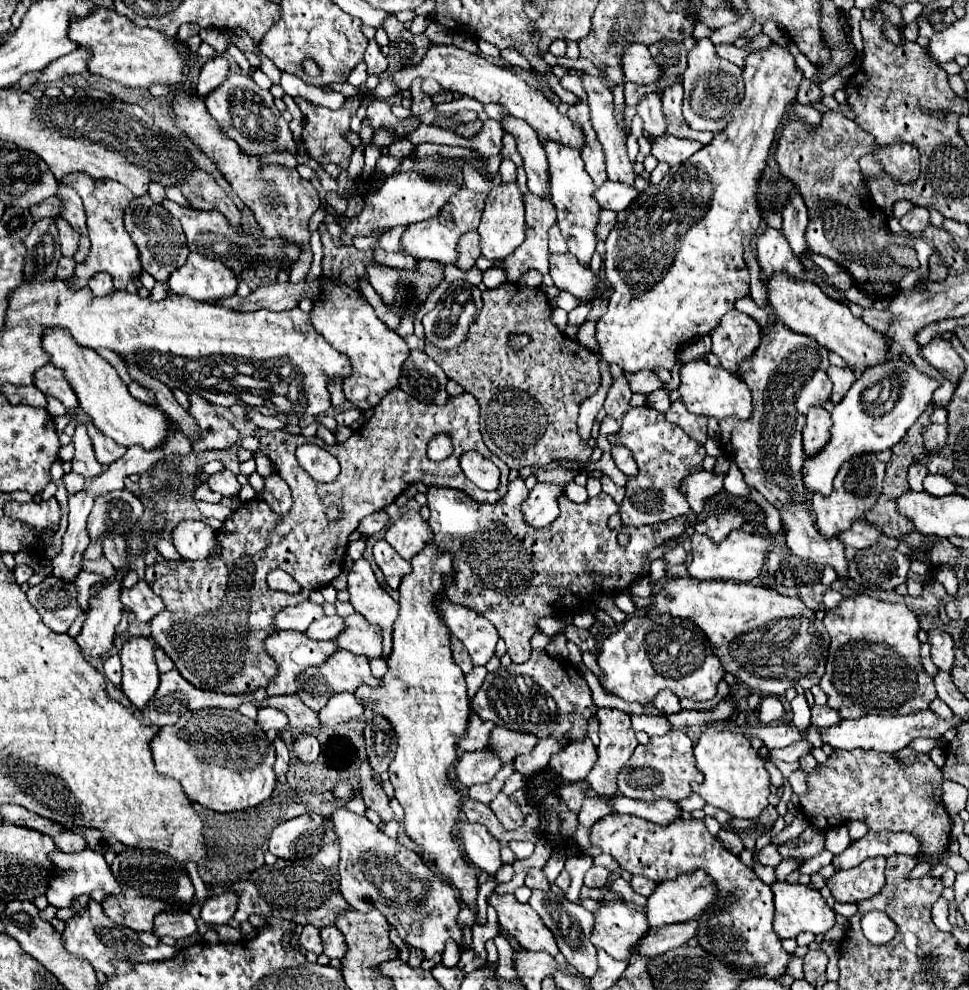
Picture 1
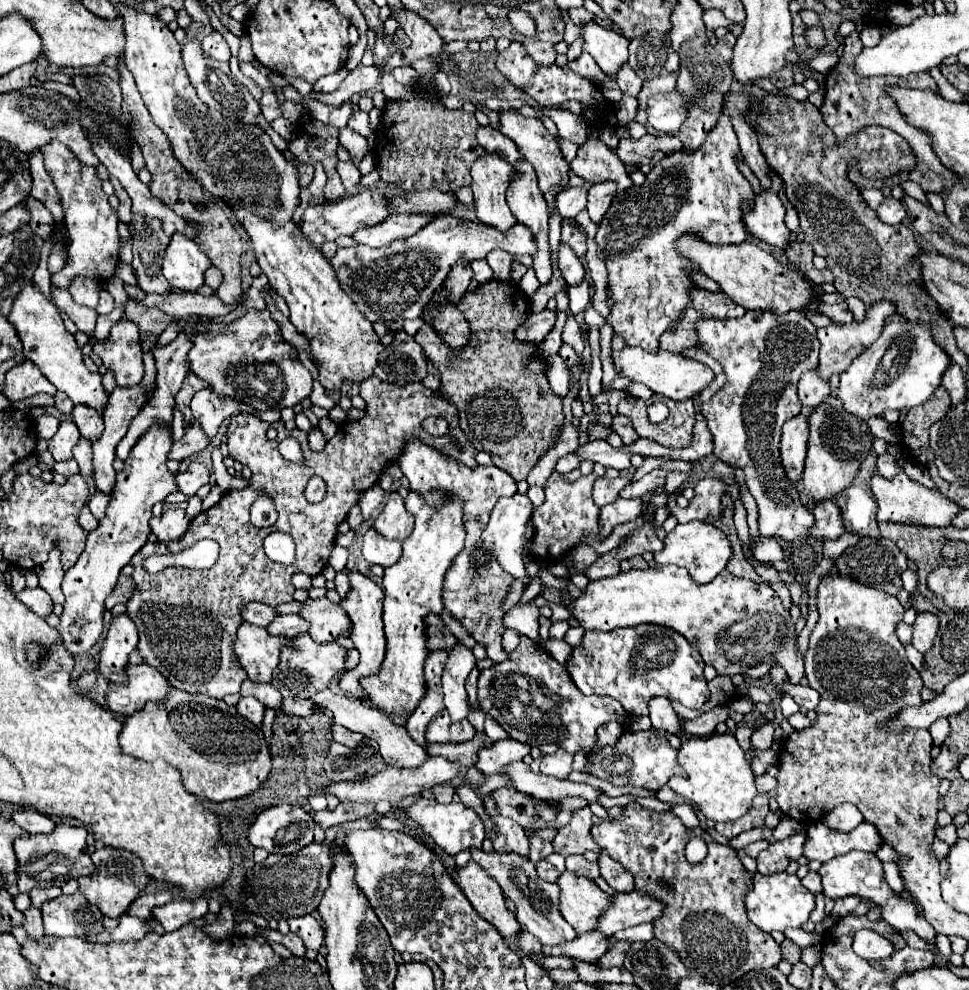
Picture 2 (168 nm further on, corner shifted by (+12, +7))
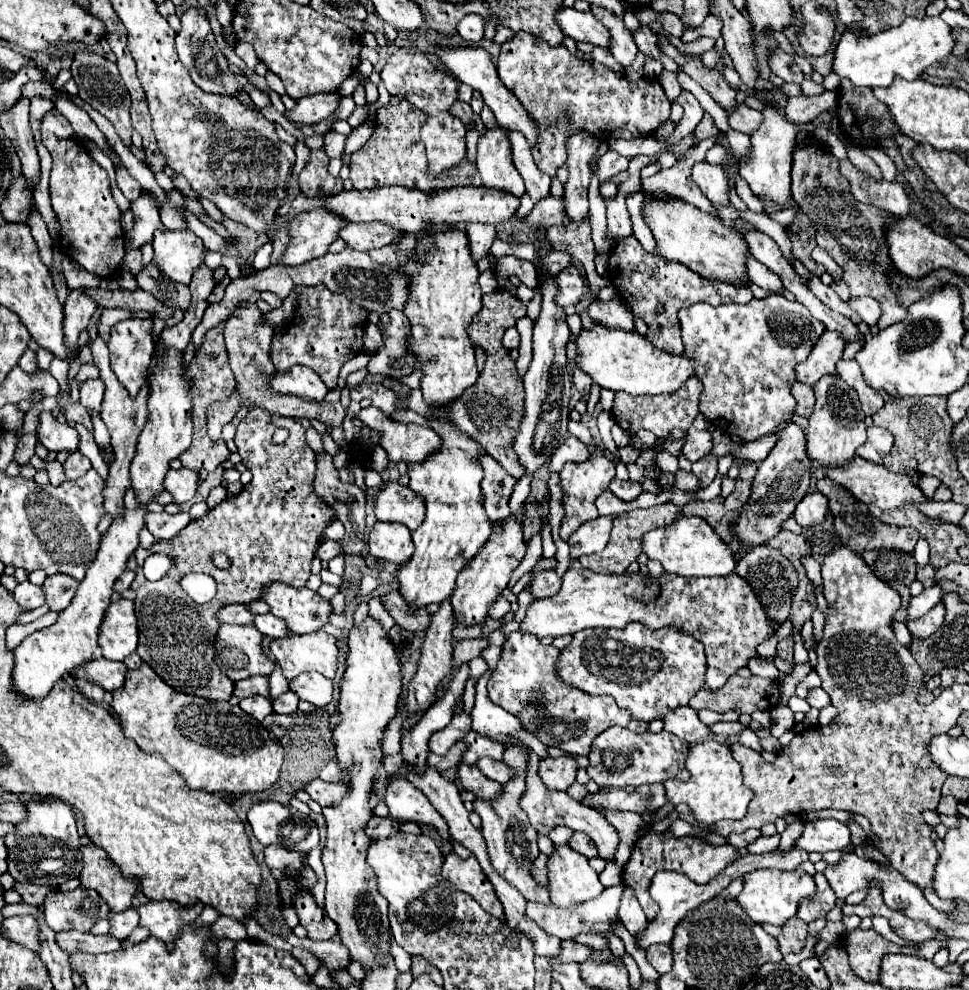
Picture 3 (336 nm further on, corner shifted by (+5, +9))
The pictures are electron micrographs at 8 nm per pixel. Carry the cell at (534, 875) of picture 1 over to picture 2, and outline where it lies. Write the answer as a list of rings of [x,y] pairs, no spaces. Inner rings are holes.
[[[489,794],[485,796],[485,806],[487,806],[489,816],[495,820],[497,828],[499,828],[499,836],[493,840],[494,849],[498,852],[515,852],[519,856],[529,858],[529,838],[525,836],[525,830],[517,822],[499,816],[495,812],[495,806],[489,798]]]

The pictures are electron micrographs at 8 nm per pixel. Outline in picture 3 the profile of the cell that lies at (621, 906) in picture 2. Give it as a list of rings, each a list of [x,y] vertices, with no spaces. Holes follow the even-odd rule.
[[[612,886],[612,888],[604,888],[604,892],[590,900],[590,902],[582,902],[578,906],[554,906],[554,904],[538,904],[538,902],[528,902],[526,906],[526,916],[530,916],[546,934],[556,936],[560,940],[570,940],[580,932],[612,932],[612,924],[610,920],[614,916],[618,916],[618,906],[620,906],[620,898],[622,898],[622,886]]]

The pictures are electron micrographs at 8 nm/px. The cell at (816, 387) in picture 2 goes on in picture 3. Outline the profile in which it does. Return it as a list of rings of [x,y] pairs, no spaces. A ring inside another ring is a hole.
[[[794,382],[794,386],[790,388],[790,394],[796,400],[796,408],[794,408],[796,410],[796,416],[808,418],[812,414],[812,410],[814,410],[814,402],[816,402],[816,396],[814,396],[812,386]]]

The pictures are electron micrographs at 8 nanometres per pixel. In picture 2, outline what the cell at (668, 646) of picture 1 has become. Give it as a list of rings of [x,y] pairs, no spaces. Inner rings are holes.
[[[639,624],[635,628],[615,628],[611,632],[585,632],[581,646],[573,648],[573,660],[567,666],[567,672],[583,694],[611,696],[621,702],[627,714],[645,716],[643,712],[647,710],[647,700],[651,696],[673,698],[687,708],[703,708],[709,698],[703,666],[705,664],[699,656],[699,650],[691,646],[683,636],[679,636],[679,632],[673,632],[671,628],[663,628],[659,624]]]

